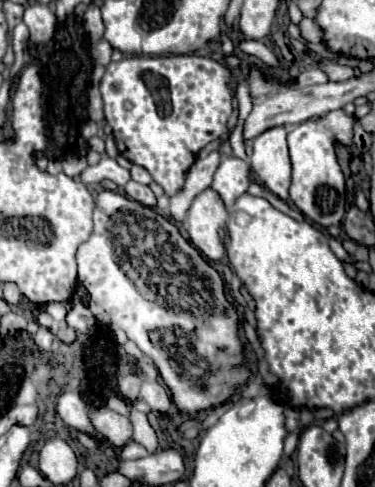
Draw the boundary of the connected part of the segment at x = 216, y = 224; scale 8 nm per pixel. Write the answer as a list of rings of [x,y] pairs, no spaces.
[[[205,189],[201,195],[195,197],[185,221],[189,241],[195,249],[201,251],[205,259],[213,263],[219,263],[225,255],[225,223],[227,211],[215,191]]]

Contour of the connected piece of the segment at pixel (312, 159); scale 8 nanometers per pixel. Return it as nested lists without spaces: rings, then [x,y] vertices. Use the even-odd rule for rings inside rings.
[[[337,109],[317,121],[305,121],[301,125],[295,125],[287,135],[293,165],[293,183],[289,191],[291,201],[315,225],[339,225],[345,215],[345,177],[337,163],[333,145],[335,141],[351,145],[351,127],[353,117],[349,117],[343,109]]]

